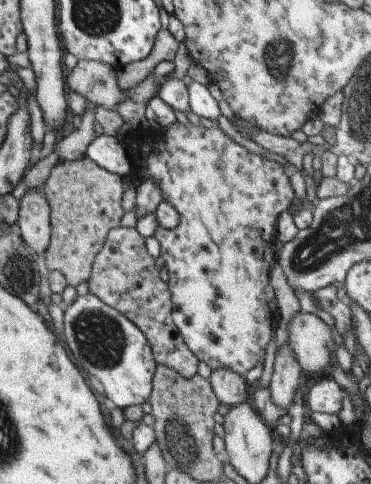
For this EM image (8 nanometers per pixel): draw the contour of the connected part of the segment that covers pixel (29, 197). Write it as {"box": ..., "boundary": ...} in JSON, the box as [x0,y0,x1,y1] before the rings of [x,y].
{"box":[17,189,50,253],"boundary":[[[30,189],[19,200],[17,225],[22,241],[34,252],[44,253],[48,247],[50,207],[41,191]]]}

